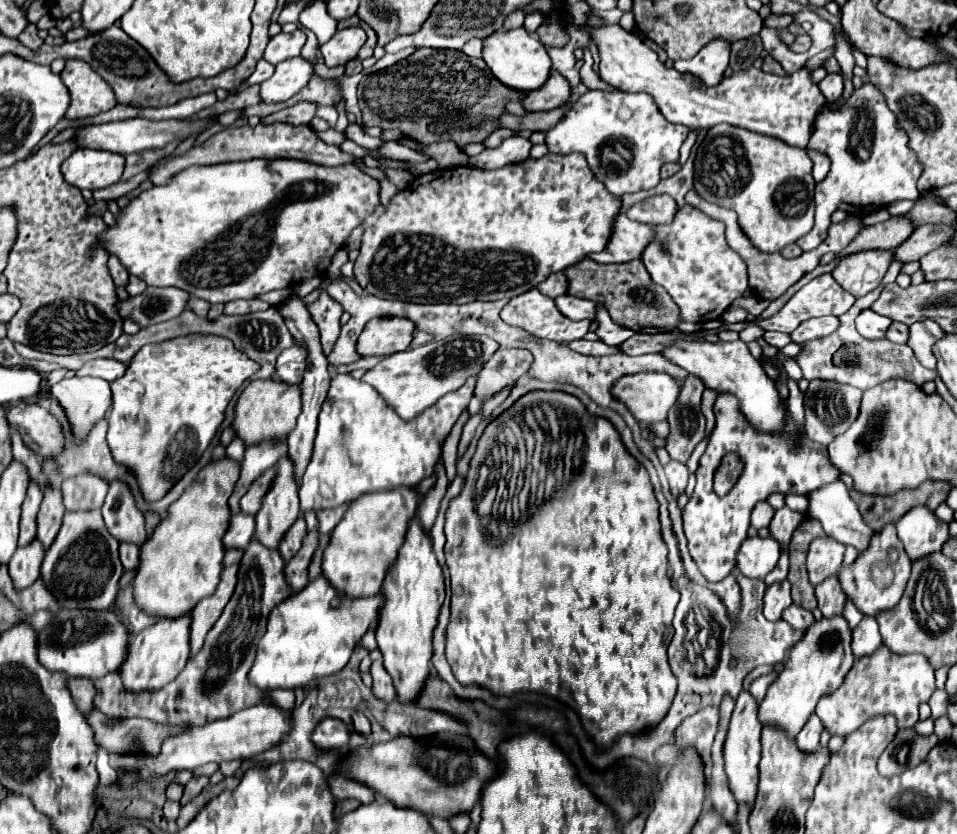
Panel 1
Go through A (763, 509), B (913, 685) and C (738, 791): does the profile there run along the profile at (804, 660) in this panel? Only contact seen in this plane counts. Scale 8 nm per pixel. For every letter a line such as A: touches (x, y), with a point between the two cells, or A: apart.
A: apart
B: touches (836, 688)
C: touches (757, 716)

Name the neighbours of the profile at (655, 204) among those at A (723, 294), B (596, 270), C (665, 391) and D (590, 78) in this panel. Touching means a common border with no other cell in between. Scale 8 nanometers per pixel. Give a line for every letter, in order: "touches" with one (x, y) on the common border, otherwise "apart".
A: touches (668, 222)
B: apart
C: apart
D: apart

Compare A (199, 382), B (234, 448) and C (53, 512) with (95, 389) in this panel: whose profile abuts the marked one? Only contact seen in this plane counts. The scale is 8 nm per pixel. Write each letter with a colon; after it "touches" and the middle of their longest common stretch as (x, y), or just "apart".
A: touches (111, 400)
B: apart
C: apart

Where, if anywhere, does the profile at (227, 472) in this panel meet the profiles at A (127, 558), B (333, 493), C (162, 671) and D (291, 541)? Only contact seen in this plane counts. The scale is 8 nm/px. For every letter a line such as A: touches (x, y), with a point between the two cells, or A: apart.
A: touches (139, 559)
B: apart
C: touches (173, 618)
D: apart

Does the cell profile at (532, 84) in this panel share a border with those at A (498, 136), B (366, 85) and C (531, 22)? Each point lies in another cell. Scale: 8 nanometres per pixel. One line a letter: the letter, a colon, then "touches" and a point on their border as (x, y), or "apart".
A: apart
B: touches (499, 80)
C: touches (527, 30)

